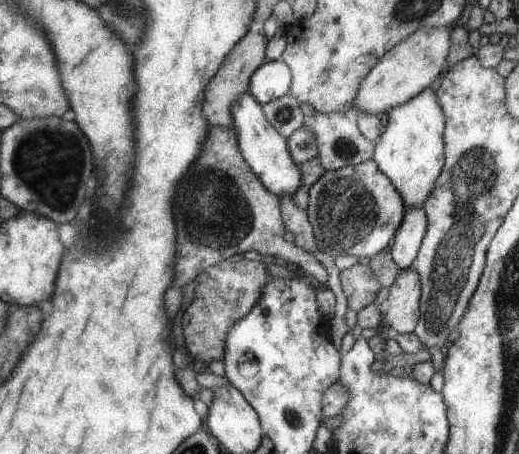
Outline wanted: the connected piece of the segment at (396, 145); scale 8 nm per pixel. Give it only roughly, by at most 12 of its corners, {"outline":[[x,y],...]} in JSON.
{"outline":[[437,90],[386,112],[373,159],[422,207],[444,164]]}

